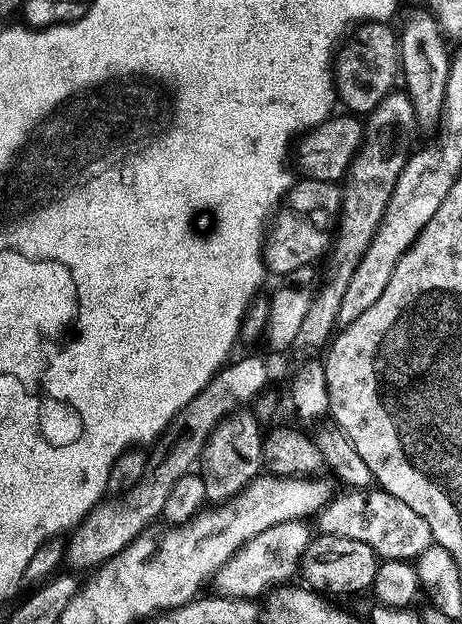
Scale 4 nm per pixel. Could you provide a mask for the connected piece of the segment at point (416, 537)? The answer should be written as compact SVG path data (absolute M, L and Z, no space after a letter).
M382 488L353 489L334 496L318 512L316 530L323 535L352 540L356 545L374 550L378 558L411 561L432 546L434 539L429 523L409 505Z

